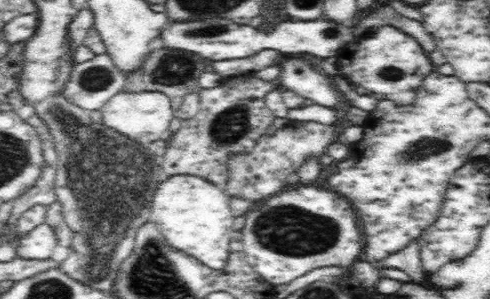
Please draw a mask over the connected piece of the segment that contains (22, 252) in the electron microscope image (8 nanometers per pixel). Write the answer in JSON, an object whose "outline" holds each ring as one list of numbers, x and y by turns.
{"outline":[[43,222,18,241,16,256,24,259,48,259,52,256,56,245,54,230]]}

